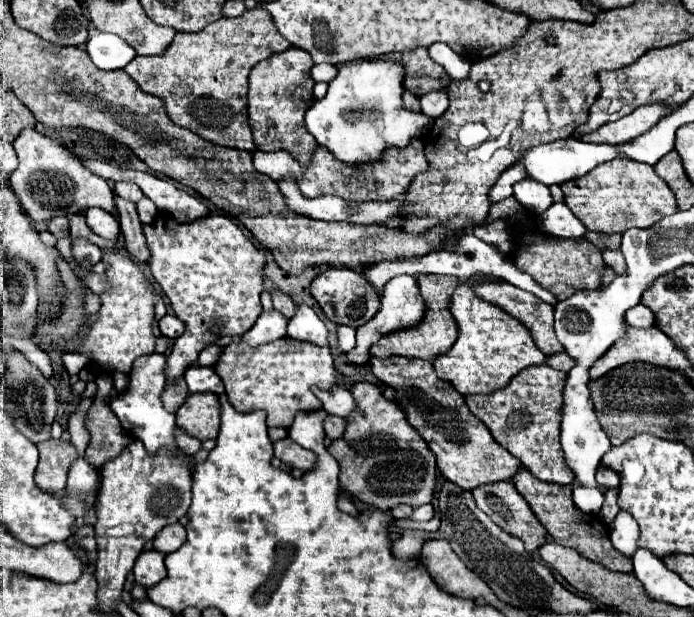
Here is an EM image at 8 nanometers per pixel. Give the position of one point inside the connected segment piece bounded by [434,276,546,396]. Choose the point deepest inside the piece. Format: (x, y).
(492, 347)

